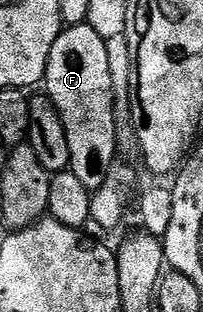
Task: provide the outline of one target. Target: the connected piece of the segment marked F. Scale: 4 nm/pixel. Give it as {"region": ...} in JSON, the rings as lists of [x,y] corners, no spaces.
{"region":[[[86,24],[62,30],[57,44],[53,44],[53,52],[49,52],[45,93],[65,124],[65,136],[69,136],[70,173],[75,174],[87,190],[100,190],[117,166],[115,101],[113,76],[109,76],[107,39],[97,36]]]}

